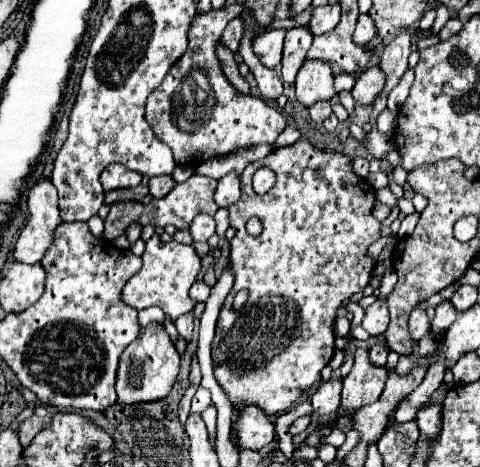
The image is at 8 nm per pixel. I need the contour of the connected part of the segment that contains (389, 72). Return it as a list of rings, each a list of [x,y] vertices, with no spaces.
[[[408,32],[398,34],[384,46],[384,52],[380,58],[380,68],[384,70],[388,80],[386,80],[382,94],[388,94],[398,84],[402,74],[406,72],[410,50],[412,50],[412,34],[408,34]]]

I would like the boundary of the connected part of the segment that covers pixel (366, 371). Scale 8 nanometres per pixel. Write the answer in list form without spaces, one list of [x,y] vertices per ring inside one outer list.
[[[356,348],[354,366],[344,378],[342,406],[344,410],[358,410],[378,400],[384,390],[388,372],[382,366],[374,366],[368,358],[368,348]]]

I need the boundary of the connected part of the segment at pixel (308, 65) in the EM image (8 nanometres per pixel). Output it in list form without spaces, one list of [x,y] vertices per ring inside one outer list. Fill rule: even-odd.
[[[306,60],[296,76],[294,88],[298,102],[304,106],[310,106],[318,100],[330,100],[336,94],[330,64],[322,60]]]

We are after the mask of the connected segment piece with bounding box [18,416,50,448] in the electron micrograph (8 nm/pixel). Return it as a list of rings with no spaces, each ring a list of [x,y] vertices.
[[[30,416],[28,420],[24,420],[20,424],[20,430],[18,430],[18,438],[20,438],[20,444],[22,448],[28,448],[28,444],[32,442],[32,438],[50,426],[50,418],[38,418],[38,416]]]

